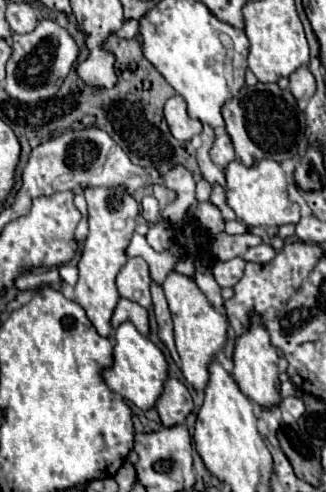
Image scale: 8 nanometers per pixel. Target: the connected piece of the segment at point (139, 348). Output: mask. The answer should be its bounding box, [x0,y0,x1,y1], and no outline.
[101,322,167,410]

